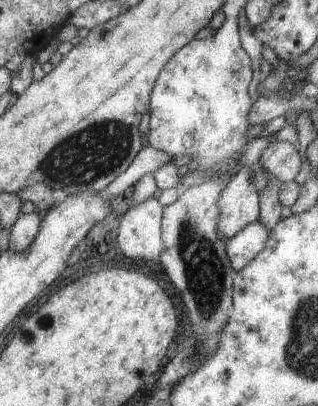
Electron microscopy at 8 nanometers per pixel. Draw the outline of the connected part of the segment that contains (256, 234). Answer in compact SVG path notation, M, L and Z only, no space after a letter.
M258 220L241 229L227 241L225 246L230 265L233 265L236 271L246 267L264 249L268 237L270 237L270 230Z

